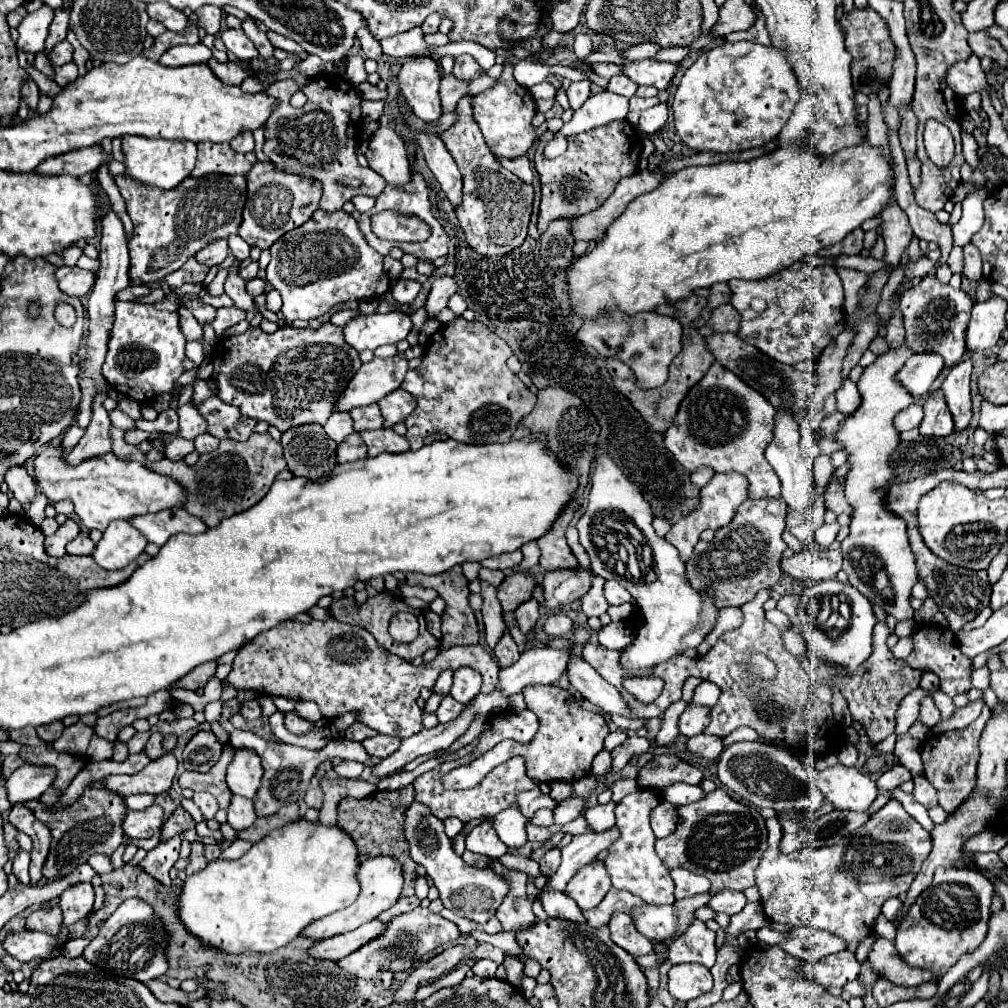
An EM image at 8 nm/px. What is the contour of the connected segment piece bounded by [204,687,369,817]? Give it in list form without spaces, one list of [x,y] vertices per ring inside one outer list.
[[[223,687],[221,698],[217,701],[209,703],[204,709],[205,719],[208,722],[217,721],[227,733],[229,733],[229,743],[233,747],[249,747],[249,749],[255,749],[257,755],[261,757],[263,761],[263,769],[265,769],[265,775],[261,779],[261,787],[253,799],[253,805],[255,805],[255,813],[257,817],[269,817],[273,813],[277,813],[281,807],[297,801],[299,797],[305,795],[305,789],[309,787],[309,781],[311,777],[315,775],[319,763],[323,761],[329,761],[333,757],[341,757],[341,759],[355,759],[355,761],[361,761],[365,763],[369,759],[369,755],[365,753],[365,749],[361,749],[361,743],[357,741],[349,741],[349,739],[331,739],[321,751],[311,751],[311,749],[303,749],[303,747],[295,747],[295,745],[287,745],[287,743],[269,743],[253,733],[247,733],[247,731],[239,731],[235,729],[229,721],[225,721],[222,717],[222,705],[228,698],[236,697],[237,691],[234,687]]]

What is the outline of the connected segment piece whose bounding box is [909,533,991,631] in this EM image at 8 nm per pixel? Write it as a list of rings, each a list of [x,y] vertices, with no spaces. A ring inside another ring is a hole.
[[[909,533],[909,543],[911,543],[911,551],[915,555],[915,565],[917,565],[919,579],[925,581],[929,597],[937,603],[939,611],[949,621],[949,629],[951,631],[961,631],[965,623],[973,621],[981,613],[981,609],[989,605],[991,583],[987,579],[987,571],[971,571],[971,569],[961,569],[959,571],[959,567],[935,557],[929,551],[929,547],[925,547],[919,533]]]

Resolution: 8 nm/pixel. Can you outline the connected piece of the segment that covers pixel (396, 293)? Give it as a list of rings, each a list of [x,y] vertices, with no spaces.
[[[399,281],[399,283],[391,289],[391,295],[393,295],[395,301],[409,305],[409,303],[417,297],[419,289],[421,289],[421,285],[419,285],[417,281]]]

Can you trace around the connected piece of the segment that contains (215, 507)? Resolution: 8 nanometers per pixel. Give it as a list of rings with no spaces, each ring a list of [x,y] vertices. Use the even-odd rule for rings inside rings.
[[[255,433],[253,437],[249,437],[247,443],[221,441],[219,449],[201,455],[197,465],[193,467],[185,465],[185,461],[169,461],[169,459],[145,465],[161,475],[175,477],[175,481],[183,485],[189,493],[189,503],[185,505],[185,511],[199,517],[207,527],[217,527],[225,517],[251,509],[267,495],[277,473],[281,473],[287,467],[281,443],[275,441],[269,433],[263,435]]]

